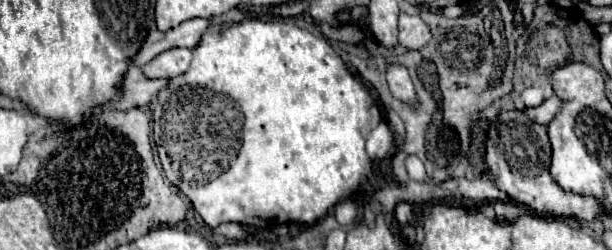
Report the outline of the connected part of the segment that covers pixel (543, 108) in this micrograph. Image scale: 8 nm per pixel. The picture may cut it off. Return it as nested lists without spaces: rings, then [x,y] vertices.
[[[551,96],[551,98],[547,98],[543,104],[539,104],[539,106],[535,106],[535,108],[527,108],[525,114],[527,114],[533,122],[537,122],[537,124],[549,124],[549,122],[553,120],[553,116],[557,114],[559,106],[561,106],[559,98],[557,98],[557,96]]]

